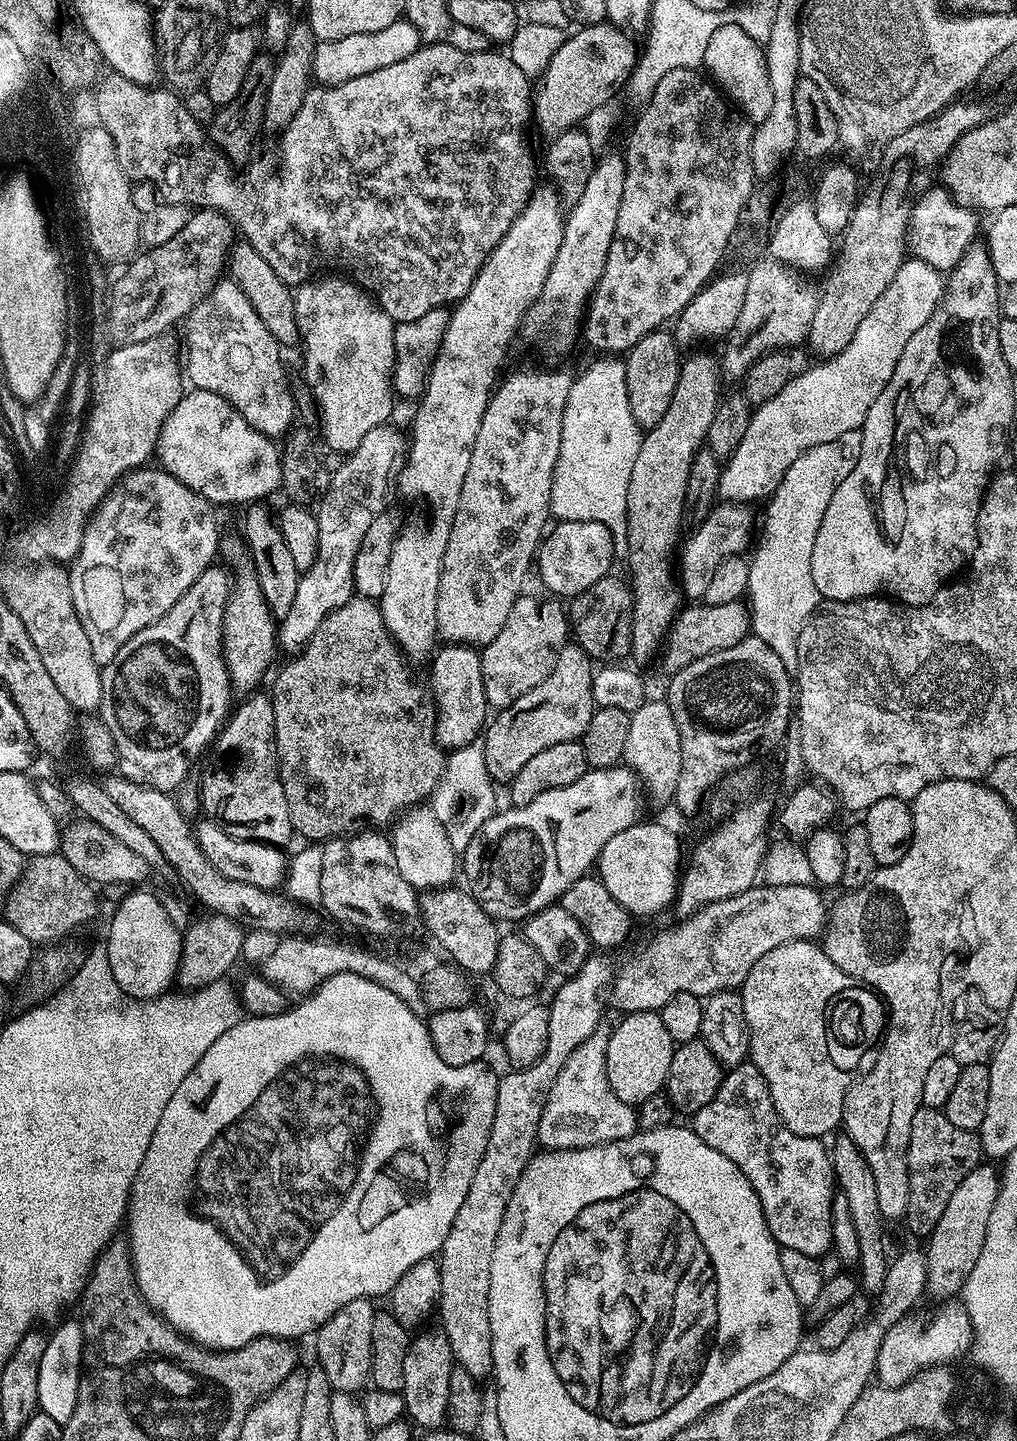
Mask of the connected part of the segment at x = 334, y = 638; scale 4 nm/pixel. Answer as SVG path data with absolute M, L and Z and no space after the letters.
M353 595L351 600L346 601L342 607L325 618L322 626L314 630L303 650L295 653L289 660L292 661L277 674L270 695L274 710L276 758L280 765L280 781L282 790L286 794L286 806L290 810L293 833L297 837L305 836L305 841L308 842L327 842L365 830L384 830L384 827L388 828L401 814L423 805L440 784L446 771L444 765L446 752L436 741L436 702L433 693L425 685L424 689L412 677L412 672L408 669L409 661L396 644L396 639L390 634L380 613L379 603L369 600L367 596Z

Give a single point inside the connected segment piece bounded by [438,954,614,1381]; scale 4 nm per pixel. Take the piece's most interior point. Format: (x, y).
(464, 1260)

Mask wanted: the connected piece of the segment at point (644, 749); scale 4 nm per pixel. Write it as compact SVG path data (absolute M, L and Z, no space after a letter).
M645 699L644 705L631 713L623 763L639 776L645 789L652 788L654 799L671 801L675 797L678 774L682 774L682 742L678 738L674 714L663 699Z

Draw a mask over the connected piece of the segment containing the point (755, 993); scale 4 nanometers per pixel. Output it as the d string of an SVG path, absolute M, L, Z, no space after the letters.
M795 940L782 946L774 946L770 954L762 954L762 958L754 962L754 970L746 974L739 989L746 1010L751 1063L755 1064L764 1081L768 1083L777 1116L785 1128L799 1136L824 1138L827 1137L827 1132L839 1129L844 1119L846 1094L858 1077L872 1068L873 1060L868 1056L828 1056L824 1052L824 990L834 990L834 980L842 980L843 972L838 966L834 966L834 962L830 962L819 943Z

